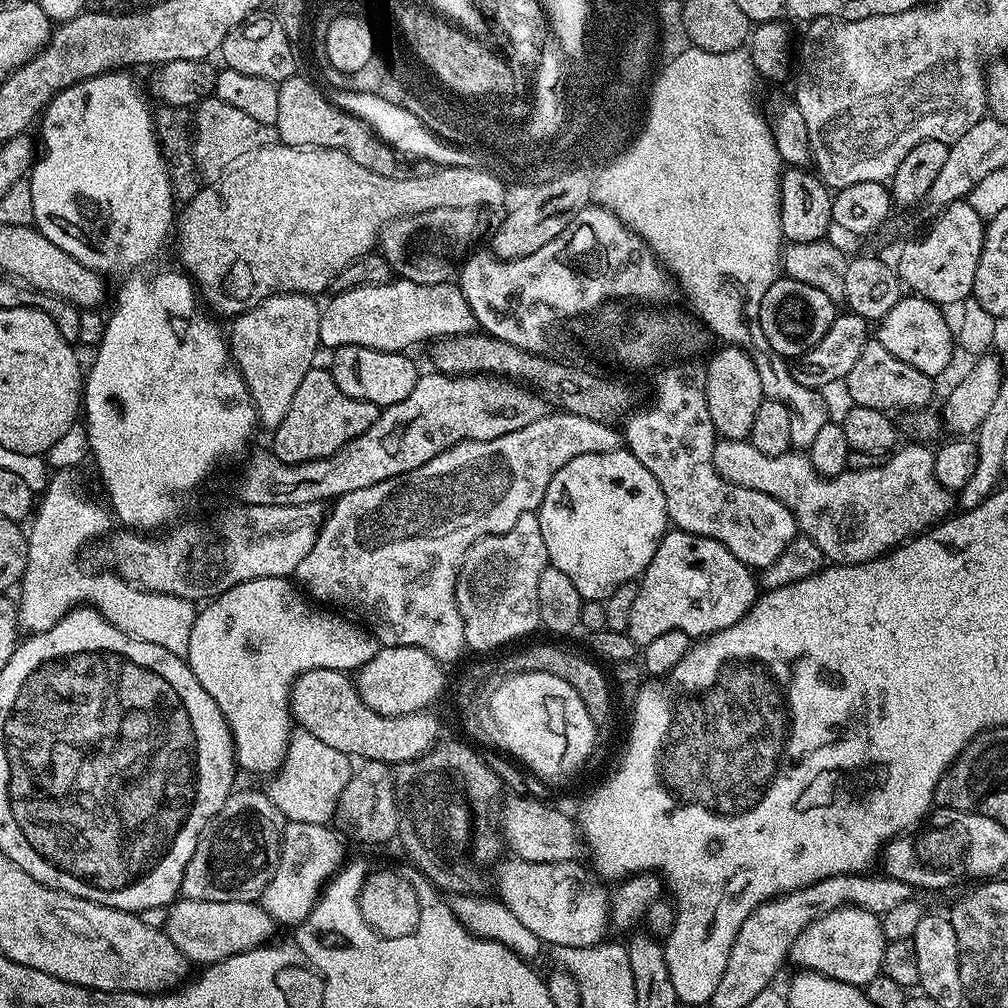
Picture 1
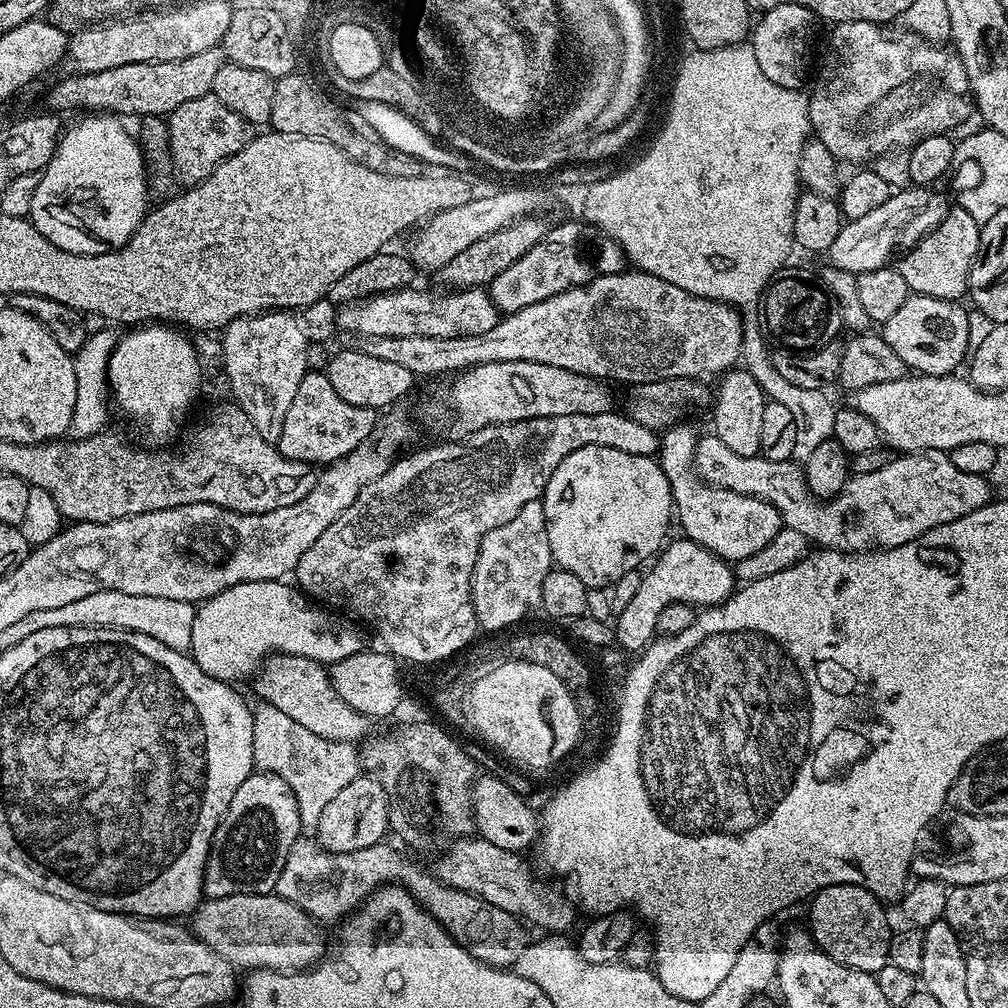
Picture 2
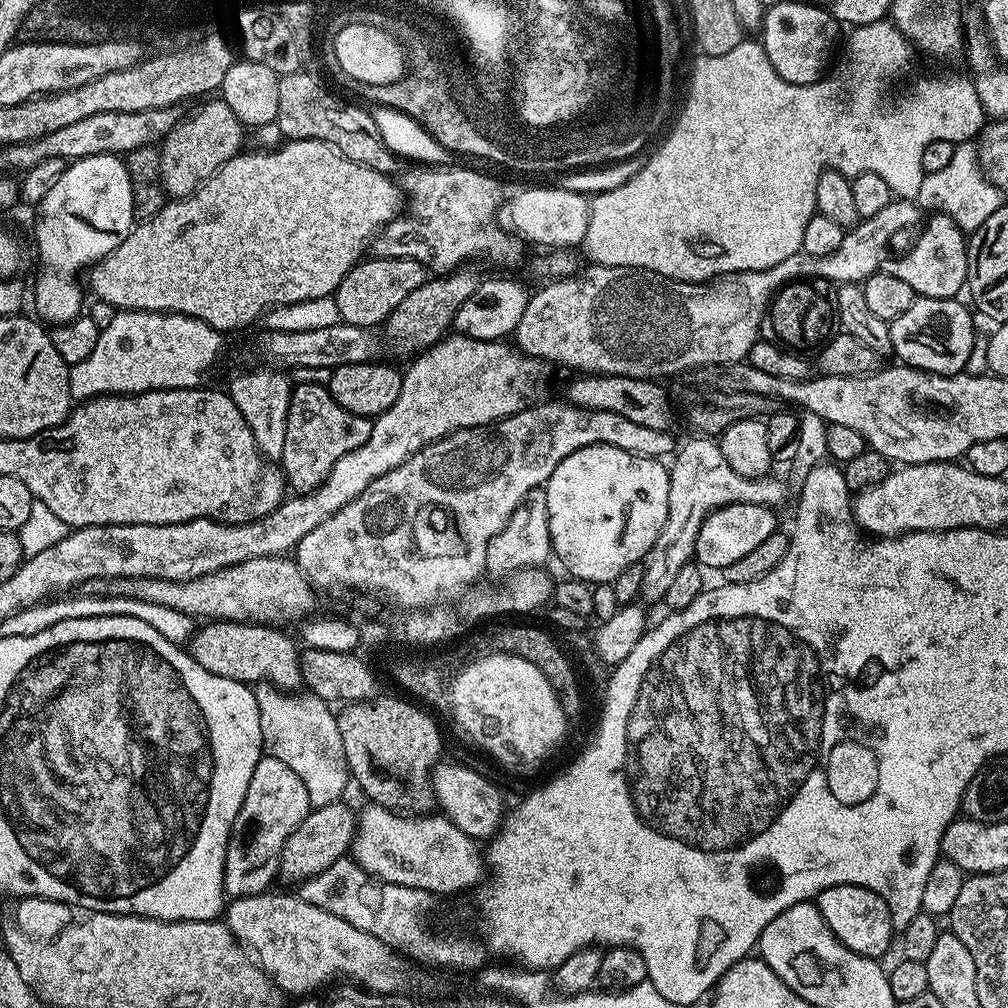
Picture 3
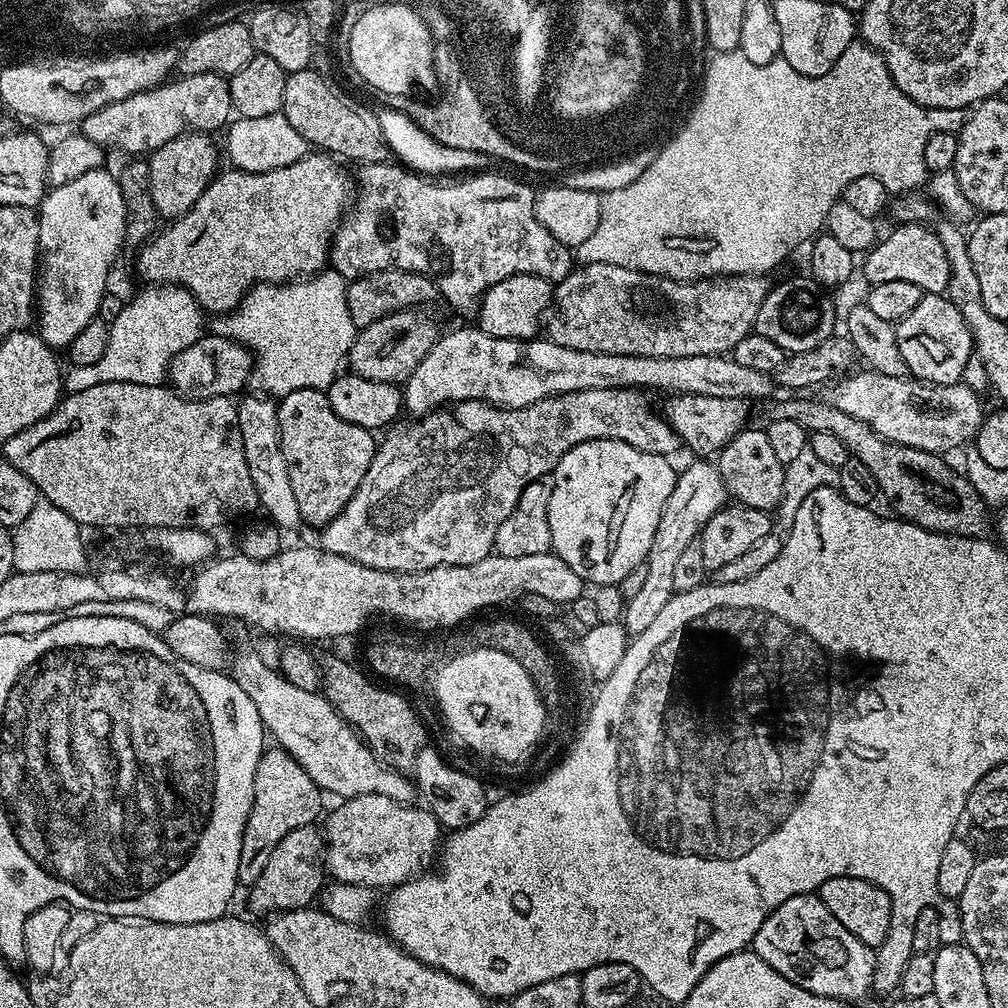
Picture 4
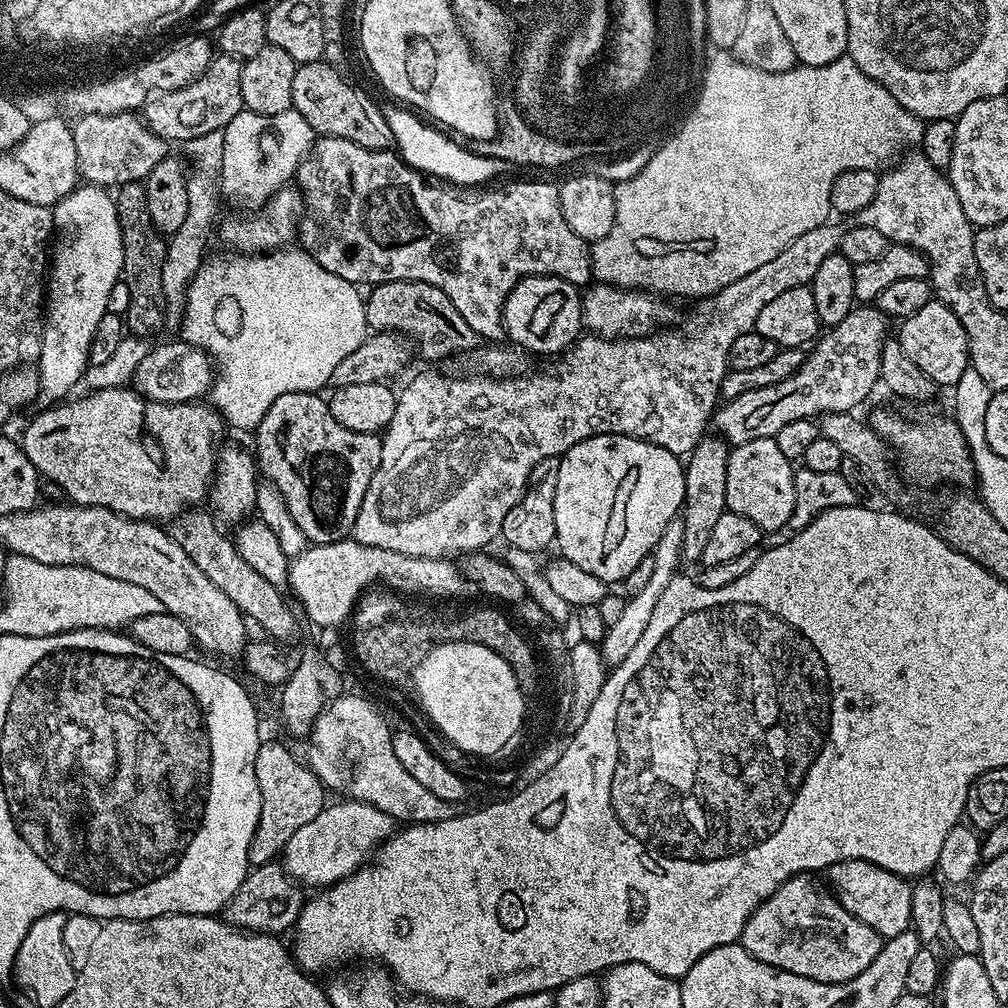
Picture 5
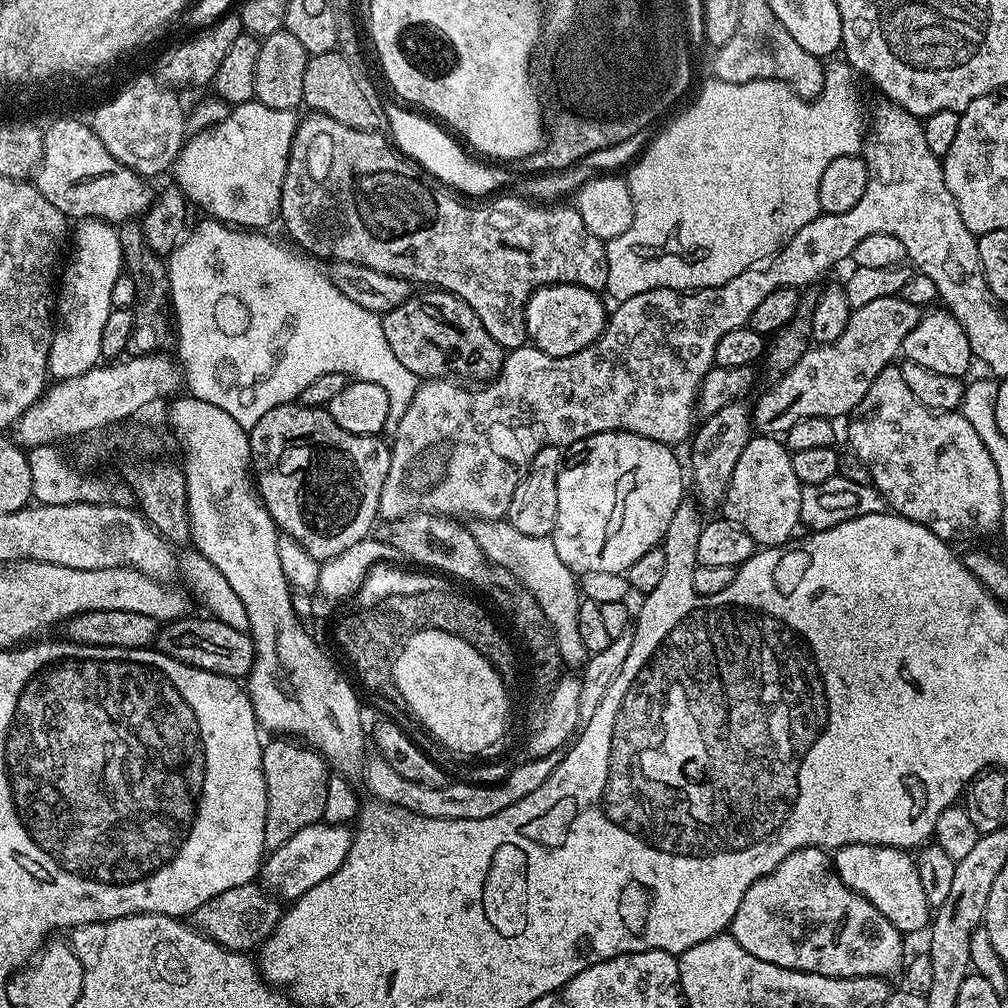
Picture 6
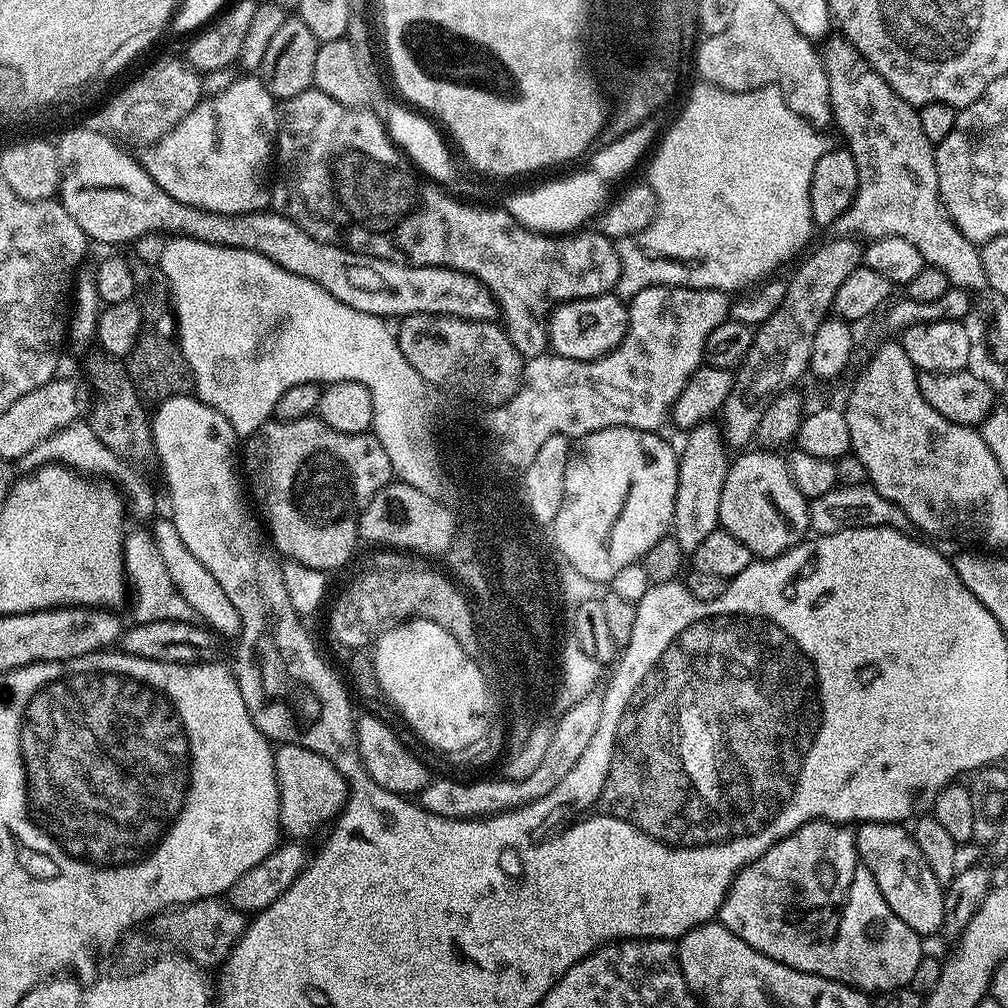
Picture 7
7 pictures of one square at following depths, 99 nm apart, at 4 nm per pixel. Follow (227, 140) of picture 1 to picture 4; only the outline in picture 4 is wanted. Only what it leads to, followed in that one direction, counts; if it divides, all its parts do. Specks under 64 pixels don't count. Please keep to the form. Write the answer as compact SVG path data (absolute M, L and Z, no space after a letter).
M188 132L185 136L179 136L178 138L170 138L170 142L166 142L166 146L162 146L161 148L155 148L152 153L147 157L148 165L150 166L150 198L154 198L154 206L156 207L157 213L161 217L165 216L165 221L171 222L173 220L177 220L179 216L182 214L186 214L191 208L194 206L194 202L198 202L198 198L200 195L204 193L206 190L206 186L208 183L213 180L213 178L217 175L218 167L216 168L216 163L219 162L220 156L216 153L216 144L211 135L202 133L202 132Z

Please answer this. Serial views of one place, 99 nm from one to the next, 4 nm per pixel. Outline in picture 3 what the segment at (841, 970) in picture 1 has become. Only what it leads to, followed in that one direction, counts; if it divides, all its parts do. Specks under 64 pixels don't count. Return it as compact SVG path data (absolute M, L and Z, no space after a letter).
M831 884L819 892L814 903L830 930L834 930L836 937L843 940L847 948L854 950L854 954L880 958L891 944L893 947L892 911L878 894L853 884Z

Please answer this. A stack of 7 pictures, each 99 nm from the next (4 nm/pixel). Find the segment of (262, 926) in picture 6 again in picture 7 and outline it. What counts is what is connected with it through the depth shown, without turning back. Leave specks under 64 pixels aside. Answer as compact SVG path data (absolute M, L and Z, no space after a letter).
M224 898L210 900L195 900L189 904L180 904L169 908L160 915L151 917L150 925L160 936L169 940L171 947L177 952L183 952L205 970L215 969L223 965L224 959L232 952L234 945L240 941L246 927L245 913L228 903Z

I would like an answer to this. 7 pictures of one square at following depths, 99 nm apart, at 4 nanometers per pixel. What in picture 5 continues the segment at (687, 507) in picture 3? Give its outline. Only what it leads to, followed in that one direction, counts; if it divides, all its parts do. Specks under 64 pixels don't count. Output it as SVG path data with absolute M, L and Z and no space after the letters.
M677 518L670 522L670 526L666 526L666 530L662 530L662 538L658 538L658 542L651 554L652 561L654 562L654 571L650 582L643 590L638 590L638 594L628 596L625 599L622 606L622 614L619 616L618 622L608 625L606 634L598 645L605 664L615 666L623 662L626 654L630 654L630 650L634 650L636 643L642 639L642 634L646 631L647 624L650 623L650 614L654 614L654 606L658 606L658 598L662 594L662 590L666 590L666 586L678 574L676 566L680 566L682 562L680 551L682 550L683 529L683 519Z

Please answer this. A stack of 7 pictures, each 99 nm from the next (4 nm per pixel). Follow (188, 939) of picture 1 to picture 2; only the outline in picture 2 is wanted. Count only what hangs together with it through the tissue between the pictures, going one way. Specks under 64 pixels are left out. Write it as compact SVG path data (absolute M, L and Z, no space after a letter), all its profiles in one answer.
M230 894L230 898L205 899L192 918L190 928L198 939L240 970L307 970L325 955L323 927L296 904L275 894Z

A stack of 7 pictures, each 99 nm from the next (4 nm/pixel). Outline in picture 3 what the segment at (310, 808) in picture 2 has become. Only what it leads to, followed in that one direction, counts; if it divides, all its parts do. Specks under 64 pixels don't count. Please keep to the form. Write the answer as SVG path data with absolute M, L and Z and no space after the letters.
M260 681L252 689L258 703L264 752L285 762L298 774L313 807L337 803L350 782L350 773L344 760L337 715L330 710L331 705L313 692L305 691L304 697L300 697L296 696L300 694L283 692L268 681Z

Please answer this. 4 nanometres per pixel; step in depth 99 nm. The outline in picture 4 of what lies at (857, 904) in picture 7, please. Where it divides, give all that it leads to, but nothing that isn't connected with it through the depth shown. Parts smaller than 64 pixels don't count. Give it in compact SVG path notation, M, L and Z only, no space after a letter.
M811 892L786 898L782 906L775 908L766 922L758 926L750 948L758 958L778 970L782 978L790 978L790 982L802 986L810 996L855 1002L872 992L875 951L854 938L854 934L826 910L826 902Z

